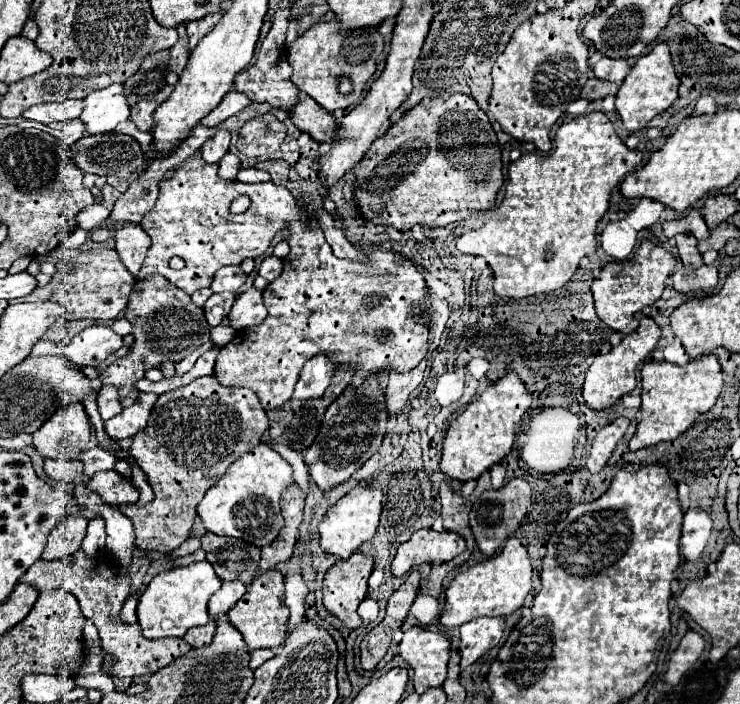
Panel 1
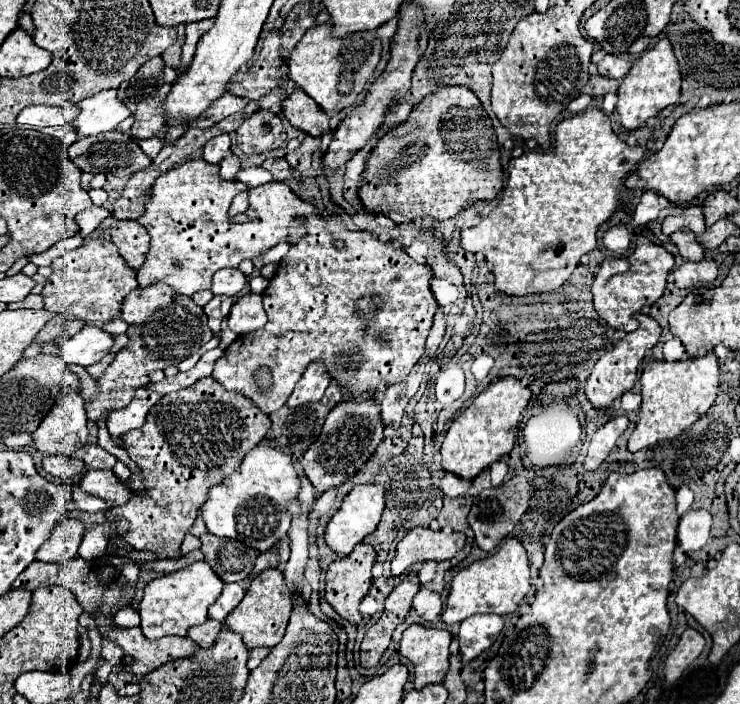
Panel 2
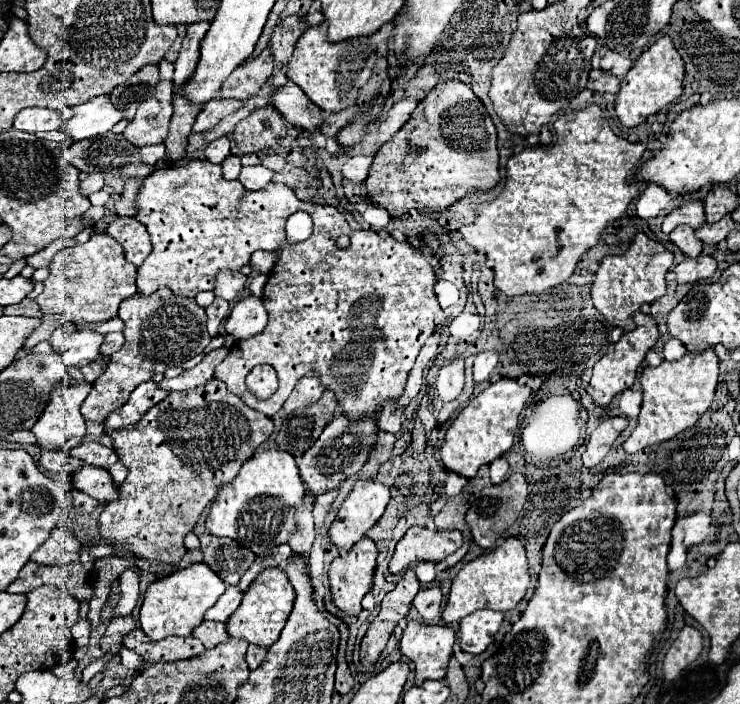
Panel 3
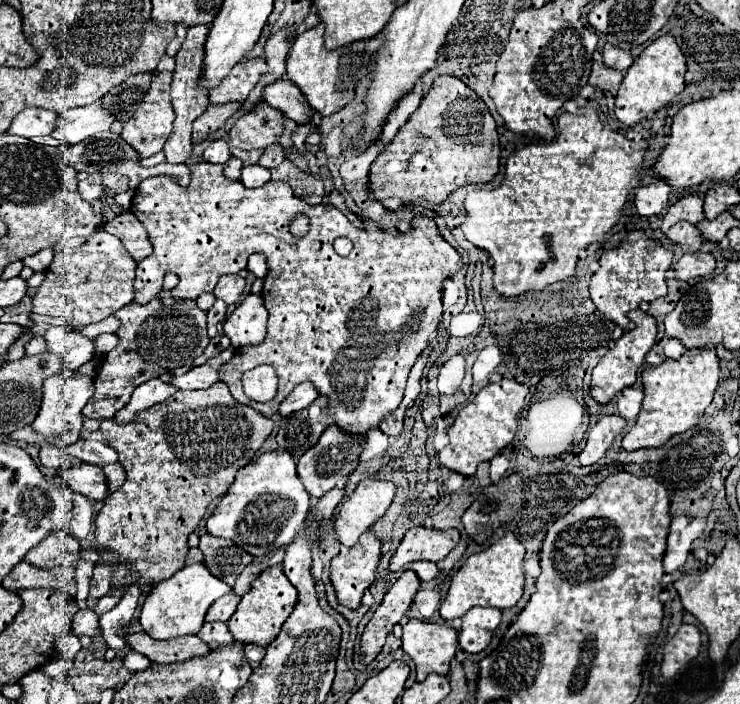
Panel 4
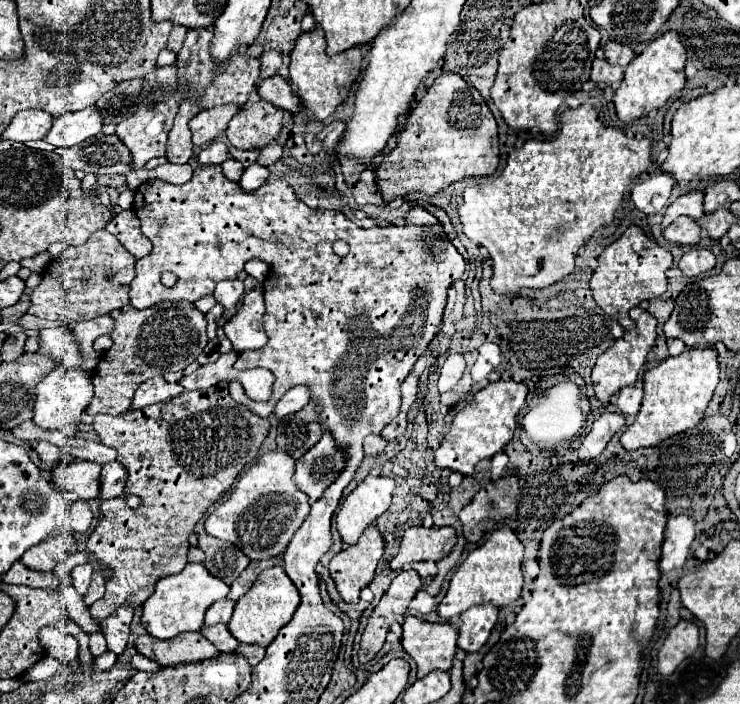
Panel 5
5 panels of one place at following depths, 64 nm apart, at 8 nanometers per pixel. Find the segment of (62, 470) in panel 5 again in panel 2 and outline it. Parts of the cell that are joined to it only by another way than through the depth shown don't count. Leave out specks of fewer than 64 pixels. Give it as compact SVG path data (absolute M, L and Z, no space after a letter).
M86 470L78 486L84 492L102 498L110 504L124 504L130 496L130 488L124 482L116 480L112 470Z

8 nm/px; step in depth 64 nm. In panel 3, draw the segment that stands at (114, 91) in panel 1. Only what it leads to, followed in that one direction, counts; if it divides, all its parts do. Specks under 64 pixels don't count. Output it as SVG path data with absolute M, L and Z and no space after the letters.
M98 96L74 106L74 116L64 122L64 130L74 142L80 142L112 130L112 126L122 118L122 112L116 110L108 96Z

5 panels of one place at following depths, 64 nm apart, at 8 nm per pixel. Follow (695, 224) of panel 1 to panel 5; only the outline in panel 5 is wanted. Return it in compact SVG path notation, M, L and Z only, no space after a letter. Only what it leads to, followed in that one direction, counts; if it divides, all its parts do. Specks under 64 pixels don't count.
M688 192L680 198L676 198L668 208L666 208L666 214L662 218L662 228L666 228L668 224L672 224L678 216L690 216L690 218L700 218L704 214L704 208L702 208L702 192Z

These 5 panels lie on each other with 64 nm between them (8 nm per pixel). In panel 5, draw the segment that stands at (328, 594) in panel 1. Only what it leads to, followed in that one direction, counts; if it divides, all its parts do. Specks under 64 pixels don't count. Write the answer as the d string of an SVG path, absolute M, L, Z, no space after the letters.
M372 522L360 540L330 560L330 576L346 602L358 602L358 594L374 578L376 564L384 554L384 538Z

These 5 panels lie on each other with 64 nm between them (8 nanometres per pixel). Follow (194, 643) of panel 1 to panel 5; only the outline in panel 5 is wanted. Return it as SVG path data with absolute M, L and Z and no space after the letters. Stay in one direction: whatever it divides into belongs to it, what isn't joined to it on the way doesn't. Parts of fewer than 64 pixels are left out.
M216 624L214 628L204 626L200 632L202 632L220 652L234 652L234 650L238 648L238 644L240 644L240 642L230 634L228 626L224 626L224 624Z

